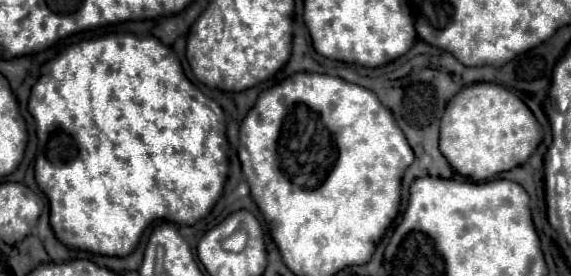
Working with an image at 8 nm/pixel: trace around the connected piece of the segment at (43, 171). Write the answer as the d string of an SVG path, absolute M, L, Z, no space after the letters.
M113 33L68 46L41 67L41 75L31 89L29 113L33 115L33 119L37 123L37 139L39 139L35 179L37 179L39 189L49 199L51 227L53 227L57 239L71 249L83 249L83 251L91 251L91 253L99 253L99 255L109 255L109 257L127 257L139 243L141 231L145 231L145 227L149 223L163 219L163 221L169 221L175 225L193 225L213 209L213 205L217 203L217 199L223 191L223 183L225 183L227 171L229 171L229 161L227 161L229 143L225 134L225 115L216 101L205 97L185 77L175 51L165 47L155 37L146 39L131 33Z

